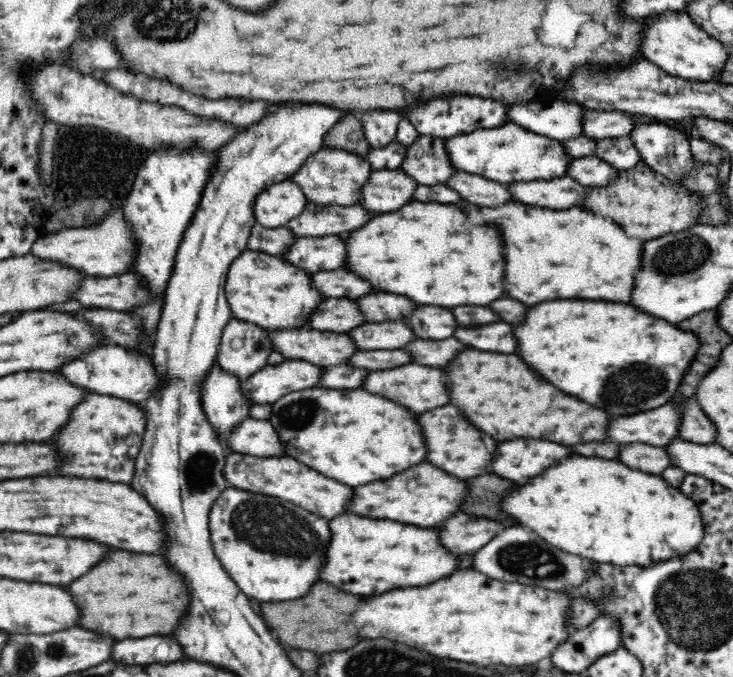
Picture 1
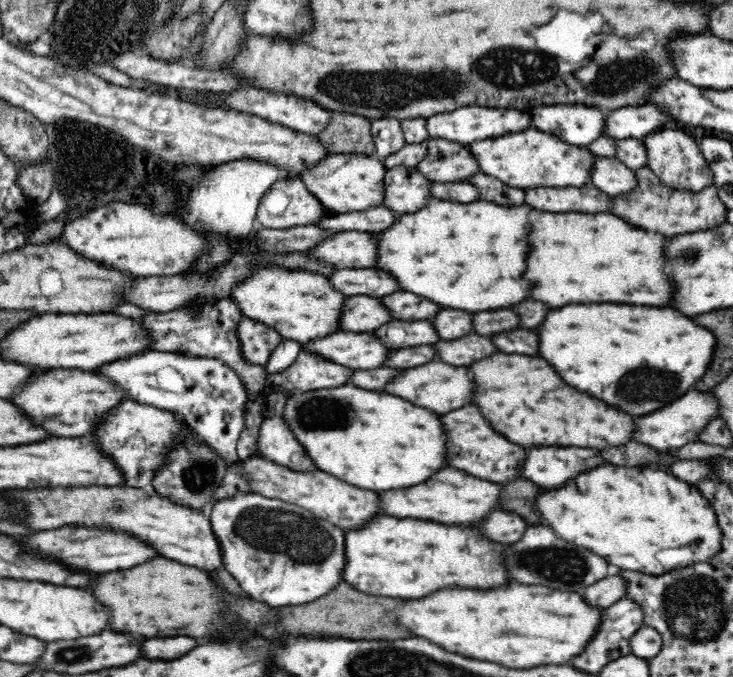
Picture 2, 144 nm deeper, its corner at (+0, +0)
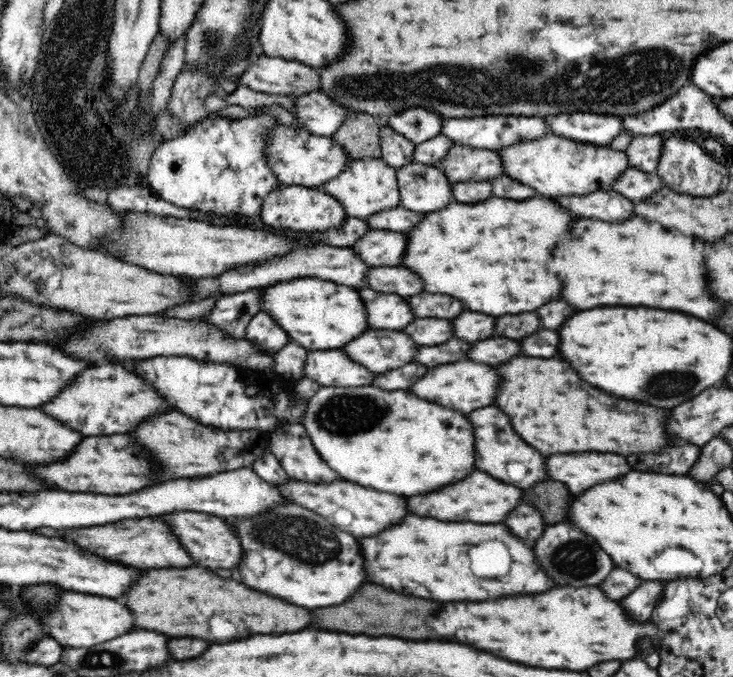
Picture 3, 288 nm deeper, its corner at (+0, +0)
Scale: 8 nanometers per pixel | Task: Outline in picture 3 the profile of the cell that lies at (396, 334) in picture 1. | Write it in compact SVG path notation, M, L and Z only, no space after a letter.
M416 318L408 328L404 328L404 332L410 334L414 342L424 346L438 346L456 338L454 322L440 318Z

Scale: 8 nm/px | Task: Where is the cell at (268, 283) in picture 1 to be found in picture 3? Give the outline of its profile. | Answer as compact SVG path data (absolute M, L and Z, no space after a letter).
M296 278L264 288L262 310L288 332L292 342L298 342L310 352L342 350L370 330L368 310L360 290L322 278Z

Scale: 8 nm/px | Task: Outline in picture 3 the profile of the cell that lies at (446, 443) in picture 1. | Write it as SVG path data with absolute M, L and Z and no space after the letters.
M484 406L468 414L468 418L474 424L476 432L476 446L478 446L478 468L492 474L494 478L500 478L516 488L532 490L536 484L550 480L546 474L546 458L532 446L528 446L526 440L522 440L516 430L512 428L510 416L500 410L498 406Z

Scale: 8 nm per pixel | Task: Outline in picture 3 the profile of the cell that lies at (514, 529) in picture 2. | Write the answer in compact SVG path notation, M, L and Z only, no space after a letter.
M528 502L520 504L506 522L510 528L514 528L514 534L518 538L524 538L528 542L528 546L536 544L536 540L540 540L544 536L544 530L548 528L544 514Z

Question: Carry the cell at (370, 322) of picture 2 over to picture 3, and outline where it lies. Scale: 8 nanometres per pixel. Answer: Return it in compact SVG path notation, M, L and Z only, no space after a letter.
M360 290L360 296L368 310L368 324L372 330L394 330L400 332L410 326L418 316L414 316L408 306L408 298L378 290Z

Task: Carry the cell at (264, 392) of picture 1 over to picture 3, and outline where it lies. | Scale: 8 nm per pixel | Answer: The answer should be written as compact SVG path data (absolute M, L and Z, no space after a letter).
M342 350L308 352L304 374L306 378L316 380L322 388L374 386L374 380L378 376L356 360L350 360Z

